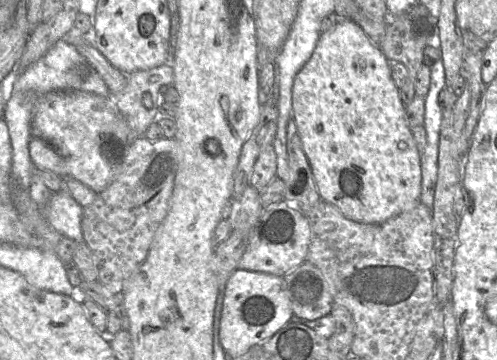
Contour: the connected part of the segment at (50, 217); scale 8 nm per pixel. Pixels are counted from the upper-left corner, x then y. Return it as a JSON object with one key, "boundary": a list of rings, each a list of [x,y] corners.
{"boundary":[[[66,190],[53,193],[42,209],[53,230],[76,243],[83,241],[81,220],[84,208]]]}

